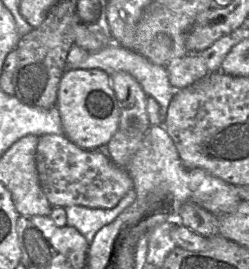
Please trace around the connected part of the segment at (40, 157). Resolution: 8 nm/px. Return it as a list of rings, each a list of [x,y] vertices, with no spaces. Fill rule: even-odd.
[[[45,134],[38,138],[37,149],[35,152],[35,165],[38,175],[39,184],[43,190],[48,202],[52,207],[68,207],[68,206],[83,206],[87,208],[112,209],[126,195],[126,193],[134,189],[133,181],[124,168],[115,165],[111,159],[97,150],[84,150],[72,143],[65,135]]]

